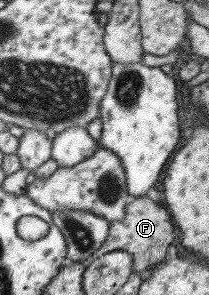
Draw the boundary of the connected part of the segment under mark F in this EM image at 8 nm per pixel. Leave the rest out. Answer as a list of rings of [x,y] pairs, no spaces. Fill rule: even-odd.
[[[145,195],[136,196],[126,205],[122,220],[112,220],[109,223],[105,241],[91,257],[95,259],[110,251],[125,251],[132,259],[132,273],[139,275],[139,271],[150,270],[156,262],[163,260],[166,249],[172,244],[174,237],[174,225],[168,209],[160,206],[158,202],[151,201]]]

